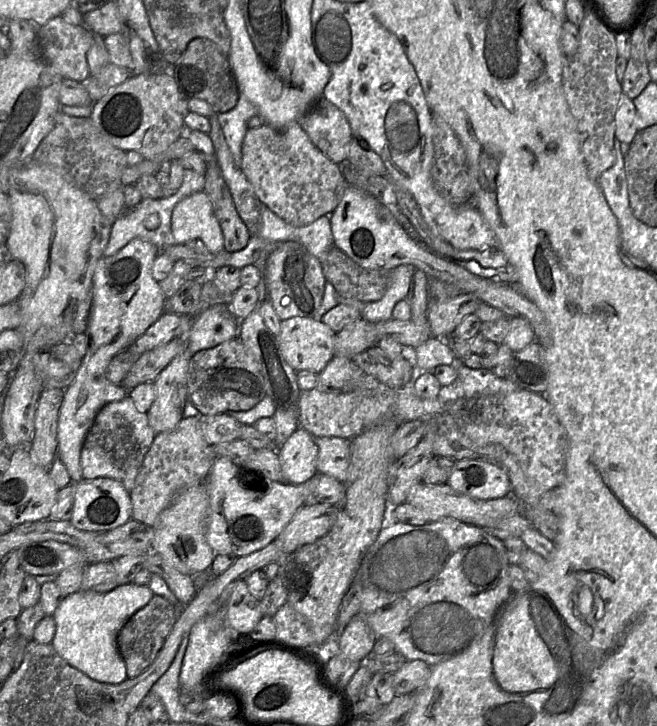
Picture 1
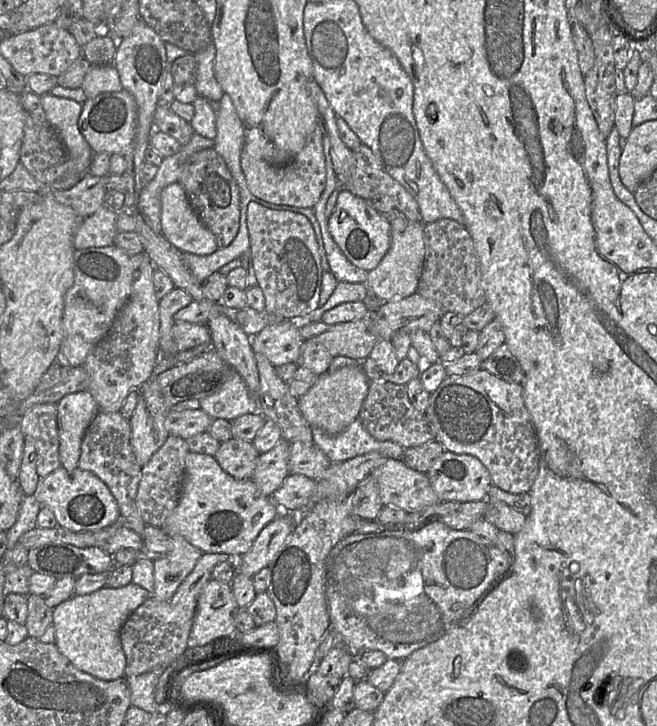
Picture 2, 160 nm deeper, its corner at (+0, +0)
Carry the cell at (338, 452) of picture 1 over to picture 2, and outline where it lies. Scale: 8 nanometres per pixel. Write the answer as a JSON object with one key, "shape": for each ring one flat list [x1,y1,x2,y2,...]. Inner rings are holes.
{"shape":[[300,441,290,444,289,474,301,474,313,480,325,476,333,464,314,444,306,445]]}

